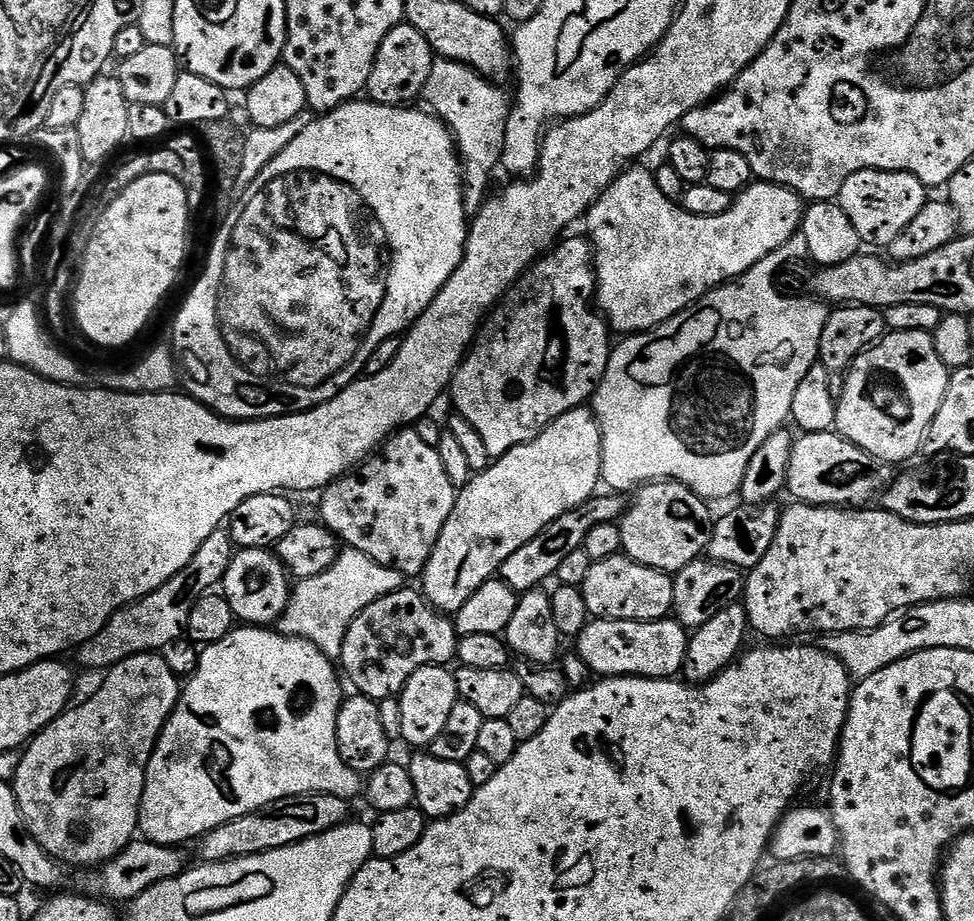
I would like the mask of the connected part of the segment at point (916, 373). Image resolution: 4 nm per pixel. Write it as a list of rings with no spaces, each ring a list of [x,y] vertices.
[[[889,331],[848,369],[844,389],[836,401],[835,431],[866,454],[899,466],[923,449],[930,422],[934,422],[934,414],[946,398],[949,375],[950,370],[934,350],[930,332]]]

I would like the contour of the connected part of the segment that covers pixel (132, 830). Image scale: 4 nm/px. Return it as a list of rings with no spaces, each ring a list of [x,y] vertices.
[[[143,652],[107,669],[108,677],[89,700],[82,701],[77,708],[69,707],[23,749],[14,781],[20,813],[34,839],[65,865],[102,865],[137,835],[146,766],[182,691],[181,681],[176,681],[171,666],[162,657],[155,652]]]

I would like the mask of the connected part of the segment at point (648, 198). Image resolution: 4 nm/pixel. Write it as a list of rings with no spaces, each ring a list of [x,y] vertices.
[[[629,166],[625,168],[620,173],[620,177],[593,202],[591,208],[586,213],[586,221],[588,220],[588,232],[586,231],[586,236],[587,239],[592,241],[594,267],[596,269],[596,294],[594,300],[598,305],[599,311],[606,317],[607,323],[610,325],[613,333],[624,332],[620,334],[635,334],[637,332],[648,332],[650,329],[656,328],[662,322],[666,322],[672,316],[679,314],[683,308],[688,308],[696,303],[707,292],[712,292],[715,288],[721,287],[731,281],[739,280],[740,277],[745,276],[758,262],[762,262],[762,258],[774,254],[789,238],[800,232],[800,222],[804,219],[806,204],[793,188],[783,188],[781,184],[753,182],[733,199],[732,204],[722,214],[705,218],[698,214],[690,214],[677,201],[666,198],[666,194],[662,194],[662,190],[658,190],[658,182],[655,175],[651,171],[647,172],[644,168],[636,167],[640,166]]]

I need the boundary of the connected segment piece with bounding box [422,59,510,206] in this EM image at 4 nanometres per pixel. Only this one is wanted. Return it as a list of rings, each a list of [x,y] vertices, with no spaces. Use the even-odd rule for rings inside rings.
[[[437,59],[422,93],[423,99],[428,99],[427,107],[452,132],[466,177],[464,199],[472,206],[479,205],[485,199],[489,191],[488,175],[500,164],[500,152],[504,149],[506,138],[510,96],[492,84],[495,83],[489,77],[481,76],[473,68],[453,60]]]

